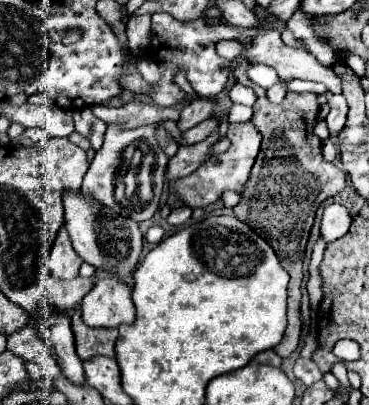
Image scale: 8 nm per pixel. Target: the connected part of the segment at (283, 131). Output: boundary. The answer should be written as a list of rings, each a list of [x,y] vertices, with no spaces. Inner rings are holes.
[[[240,61],[238,67],[234,69],[234,77],[238,83],[252,87],[258,95],[258,101],[254,105],[254,117],[252,123],[256,123],[258,131],[262,133],[262,147],[260,153],[256,157],[256,163],[250,171],[250,179],[246,181],[244,189],[242,189],[242,199],[240,203],[234,207],[234,215],[244,221],[246,225],[250,225],[254,231],[258,231],[270,245],[274,245],[274,251],[278,255],[278,259],[282,259],[282,267],[290,273],[290,285],[288,285],[288,329],[286,335],[282,339],[282,343],[278,343],[278,347],[274,347],[274,351],[286,359],[290,357],[292,351],[296,351],[298,341],[300,341],[300,285],[302,285],[302,259],[304,259],[304,249],[308,243],[308,235],[314,223],[314,215],[316,209],[320,207],[322,201],[326,201],[328,197],[334,197],[336,193],[340,193],[344,189],[344,181],[346,181],[346,173],[342,169],[338,169],[334,163],[328,163],[322,159],[322,141],[314,135],[314,125],[318,121],[318,111],[320,105],[316,101],[316,93],[292,93],[286,95],[286,99],[280,105],[274,105],[268,101],[266,91],[258,85],[254,85],[248,75],[248,61]]]

